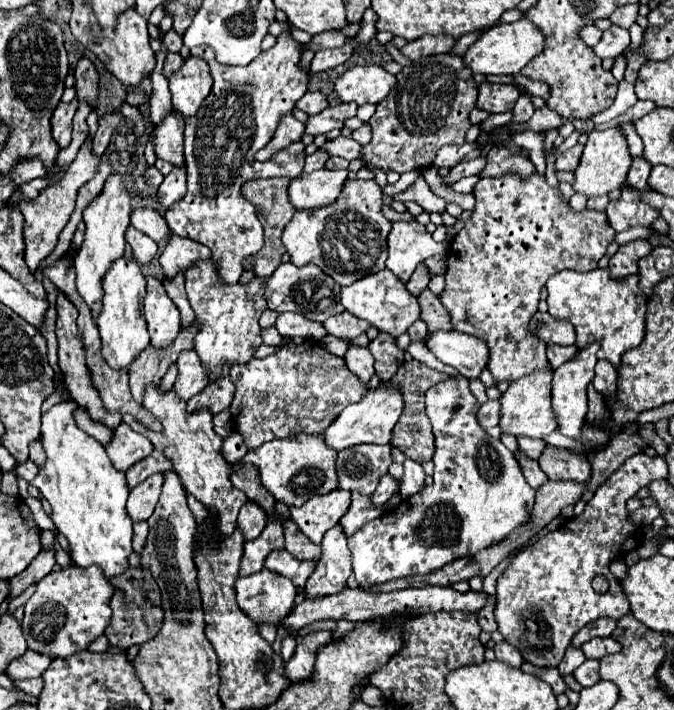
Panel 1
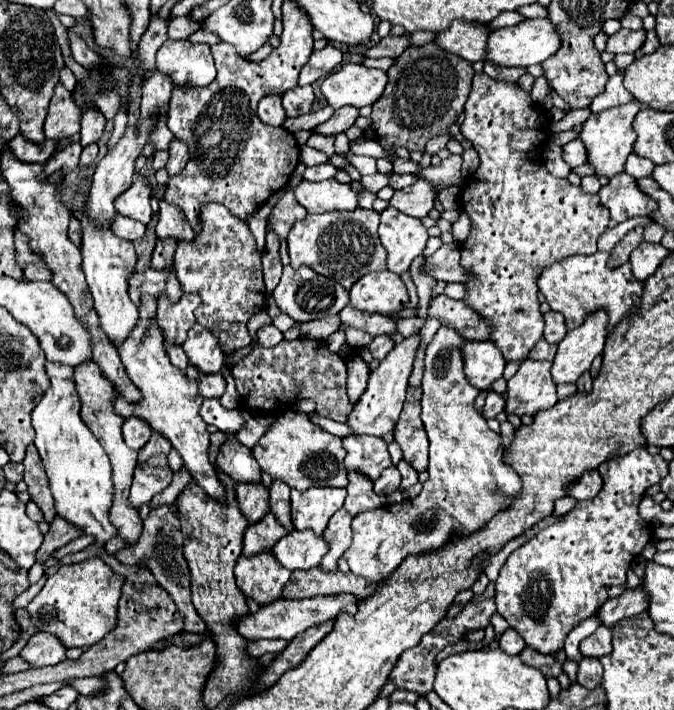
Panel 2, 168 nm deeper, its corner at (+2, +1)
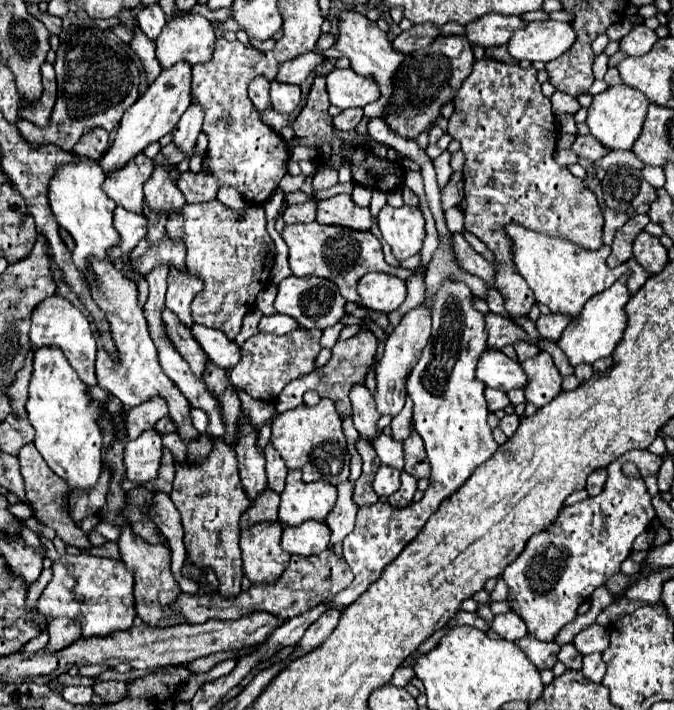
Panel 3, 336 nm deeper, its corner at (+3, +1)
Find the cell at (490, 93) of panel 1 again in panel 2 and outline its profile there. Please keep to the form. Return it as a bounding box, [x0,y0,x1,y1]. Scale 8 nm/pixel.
[461,72,609,362]

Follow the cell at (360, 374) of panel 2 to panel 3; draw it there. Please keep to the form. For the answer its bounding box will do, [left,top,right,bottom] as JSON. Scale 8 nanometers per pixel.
[350,382,380,440]

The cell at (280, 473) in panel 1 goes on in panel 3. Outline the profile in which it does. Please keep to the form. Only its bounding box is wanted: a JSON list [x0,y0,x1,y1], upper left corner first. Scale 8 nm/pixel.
[270,400,350,484]

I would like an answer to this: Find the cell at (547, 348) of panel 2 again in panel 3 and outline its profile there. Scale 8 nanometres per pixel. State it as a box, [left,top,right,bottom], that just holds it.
[514,340,540,362]

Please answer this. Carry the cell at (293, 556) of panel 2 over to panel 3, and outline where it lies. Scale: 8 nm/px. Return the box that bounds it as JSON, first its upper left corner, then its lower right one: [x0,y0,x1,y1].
[282,520,330,556]

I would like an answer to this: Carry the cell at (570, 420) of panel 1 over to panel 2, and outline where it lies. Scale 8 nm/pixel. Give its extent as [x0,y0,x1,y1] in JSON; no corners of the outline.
[551,310,607,384]

